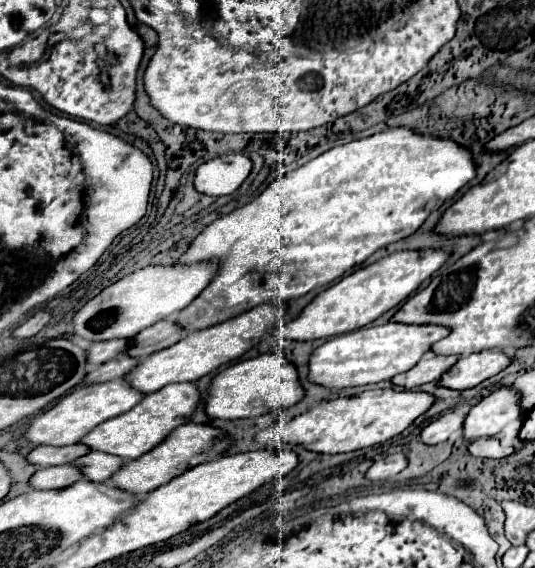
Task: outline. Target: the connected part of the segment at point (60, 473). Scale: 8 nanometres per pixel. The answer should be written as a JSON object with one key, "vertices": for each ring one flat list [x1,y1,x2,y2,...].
{"vertices":[[72,463,70,465,54,465,54,467,38,469,32,475,30,485,34,489,64,489,64,487,70,487,72,483,76,483,82,477,84,475]]}

